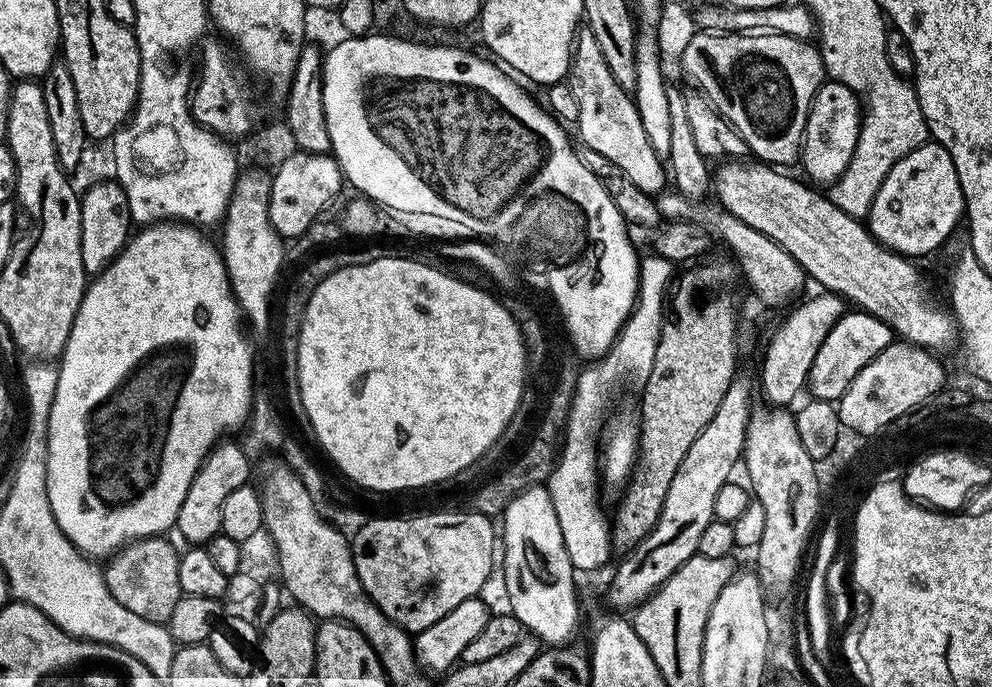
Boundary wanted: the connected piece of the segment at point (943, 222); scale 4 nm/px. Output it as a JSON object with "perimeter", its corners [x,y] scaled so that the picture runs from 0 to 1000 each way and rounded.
{"perimeter":[[[936,207],[925,213],[921,218],[917,218],[917,224],[910,227],[905,236],[901,236],[901,242],[897,247],[897,253],[893,253],[893,259],[889,265],[889,271],[885,277],[885,282],[881,288],[881,294],[877,300],[873,316],[873,330],[879,339],[879,345],[886,355],[891,355],[898,367],[905,367],[908,373],[916,376],[924,376],[923,373],[935,373],[943,361],[948,361],[956,349],[956,342],[963,335],[964,330],[969,330],[972,313],[972,290],[970,288],[970,271],[966,271],[966,247],[962,247],[962,236],[958,236],[958,224],[954,224],[954,218],[948,210]]]}

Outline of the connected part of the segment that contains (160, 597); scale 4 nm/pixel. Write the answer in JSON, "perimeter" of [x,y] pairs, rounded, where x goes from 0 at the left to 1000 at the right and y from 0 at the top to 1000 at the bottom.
{"perimeter":[[[149,780],[126,792],[108,817],[109,827],[107,821],[104,834],[111,865],[115,865],[115,870],[119,870],[127,888],[151,905],[168,910],[171,894],[175,894],[175,882],[179,882],[183,866],[179,847],[182,805],[177,803],[176,795],[165,785],[169,783]]]}

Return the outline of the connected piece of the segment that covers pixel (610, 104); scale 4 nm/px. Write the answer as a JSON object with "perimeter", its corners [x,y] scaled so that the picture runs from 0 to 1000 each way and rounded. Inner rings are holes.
{"perimeter":[[[592,44],[586,45],[581,54],[571,121],[575,131],[579,131],[579,143],[583,148],[583,191],[587,208],[595,213],[595,218],[603,218],[603,224],[615,230],[615,236],[619,236],[619,242],[623,242],[623,247],[627,247],[627,253],[635,259],[639,271],[643,271],[643,277],[654,282],[670,278],[670,234],[660,224],[638,141],[629,134],[623,119],[619,119],[619,108],[615,108],[615,96],[611,96],[607,73],[603,68],[603,61],[599,61],[599,49]]]}

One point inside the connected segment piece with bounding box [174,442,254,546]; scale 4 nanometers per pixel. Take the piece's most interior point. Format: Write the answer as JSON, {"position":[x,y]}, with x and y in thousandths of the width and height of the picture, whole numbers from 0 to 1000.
{"position":[228,680]}

